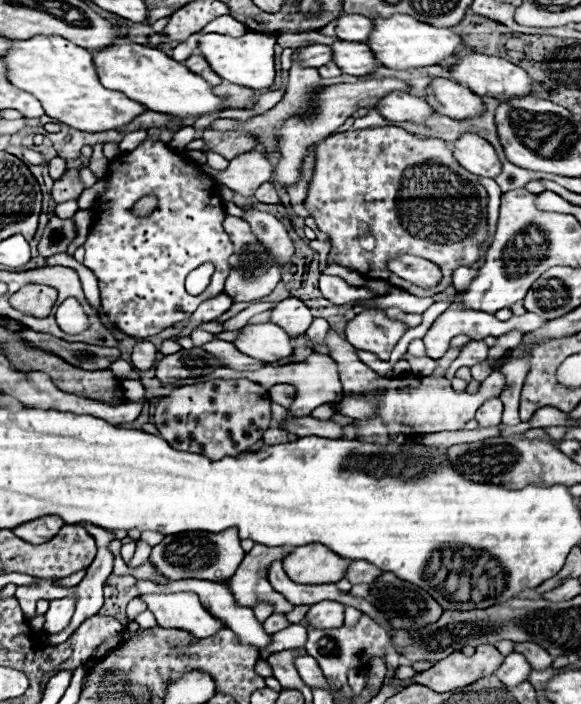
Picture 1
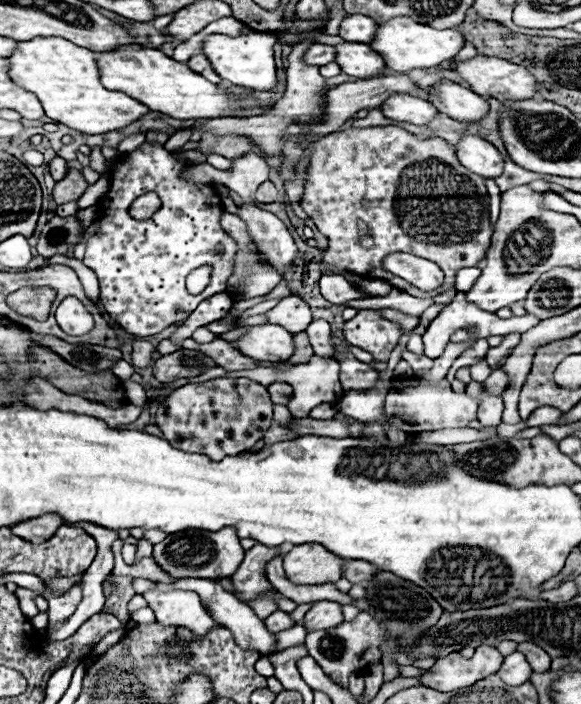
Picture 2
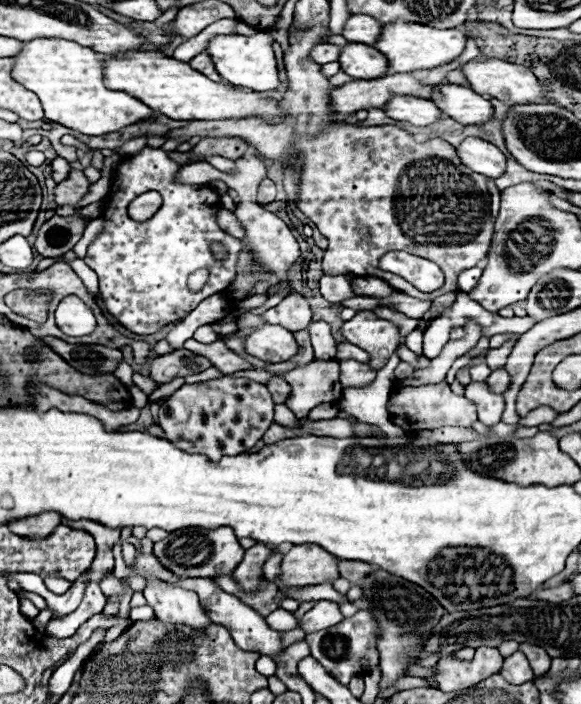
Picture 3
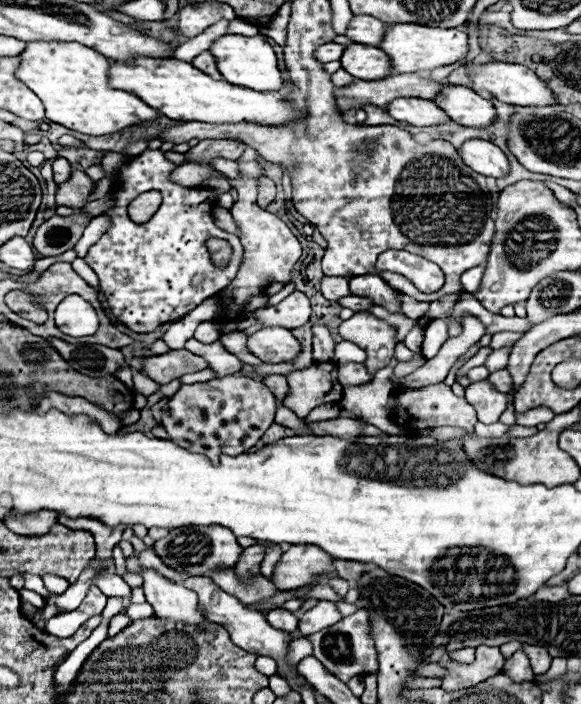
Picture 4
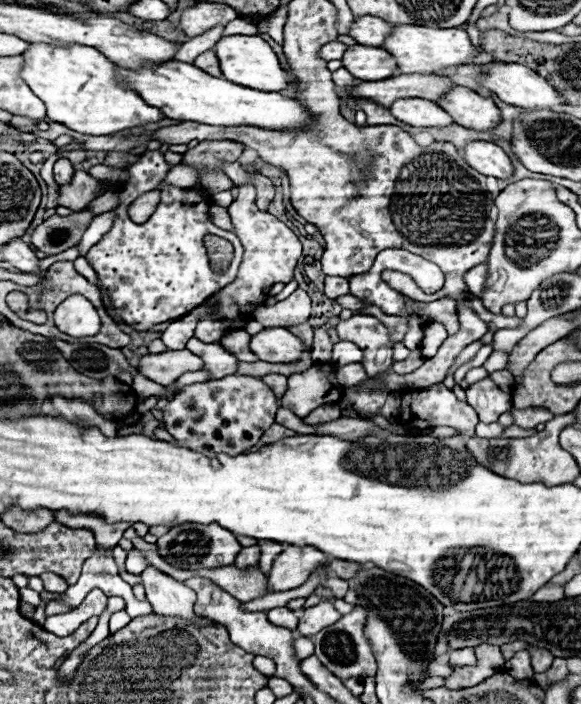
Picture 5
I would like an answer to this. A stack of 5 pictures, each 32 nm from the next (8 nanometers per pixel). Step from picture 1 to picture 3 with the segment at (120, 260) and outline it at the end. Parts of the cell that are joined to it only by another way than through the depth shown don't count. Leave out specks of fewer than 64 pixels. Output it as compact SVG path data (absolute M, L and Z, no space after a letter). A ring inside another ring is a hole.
M144 146L140 152L124 156L114 170L112 188L104 200L104 230L90 242L84 258L100 278L100 296L106 310L118 324L140 336L154 334L168 324L184 320L204 298L224 292L236 274L240 242L216 224L220 196L206 184L190 186L178 182L178 170L180 164L168 158L168 152L162 148ZM148 190L160 192L162 208L150 220L134 222L126 212L128 204ZM212 242L222 242L228 248L224 260L214 258L210 250ZM198 268L208 268L212 276L208 284L194 294L186 288L186 282Z

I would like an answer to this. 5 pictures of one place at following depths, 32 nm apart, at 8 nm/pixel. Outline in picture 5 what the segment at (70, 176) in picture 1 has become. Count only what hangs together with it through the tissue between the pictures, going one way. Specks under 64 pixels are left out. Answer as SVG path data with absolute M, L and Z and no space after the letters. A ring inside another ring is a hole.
M76 170L72 180L58 190L58 204L72 208L74 212L84 210L100 192L100 180L94 180L84 170Z

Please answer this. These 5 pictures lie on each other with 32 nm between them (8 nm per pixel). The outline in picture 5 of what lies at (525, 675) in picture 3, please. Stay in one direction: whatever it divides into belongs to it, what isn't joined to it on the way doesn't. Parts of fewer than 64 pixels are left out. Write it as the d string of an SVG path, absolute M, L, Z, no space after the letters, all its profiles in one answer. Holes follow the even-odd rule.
M526 650L516 652L510 660L506 660L504 672L510 674L514 680L532 680L534 670L530 666L530 654Z

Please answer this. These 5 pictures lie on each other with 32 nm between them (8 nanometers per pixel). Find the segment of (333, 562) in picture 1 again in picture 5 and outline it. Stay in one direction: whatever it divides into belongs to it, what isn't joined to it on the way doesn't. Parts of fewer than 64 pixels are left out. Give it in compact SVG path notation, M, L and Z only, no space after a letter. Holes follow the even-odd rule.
M288 546L274 562L268 584L274 592L284 592L302 586L314 570L330 568L330 560L314 546Z

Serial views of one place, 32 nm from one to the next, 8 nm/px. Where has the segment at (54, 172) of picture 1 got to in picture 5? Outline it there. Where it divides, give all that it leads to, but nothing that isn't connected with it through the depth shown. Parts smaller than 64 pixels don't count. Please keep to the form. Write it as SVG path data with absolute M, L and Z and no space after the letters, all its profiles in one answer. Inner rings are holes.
M66 158L56 160L56 164L54 164L54 180L56 180L60 186L62 186L62 184L68 184L68 180L72 178L72 174L74 174L74 168L72 168L70 160L66 160Z

